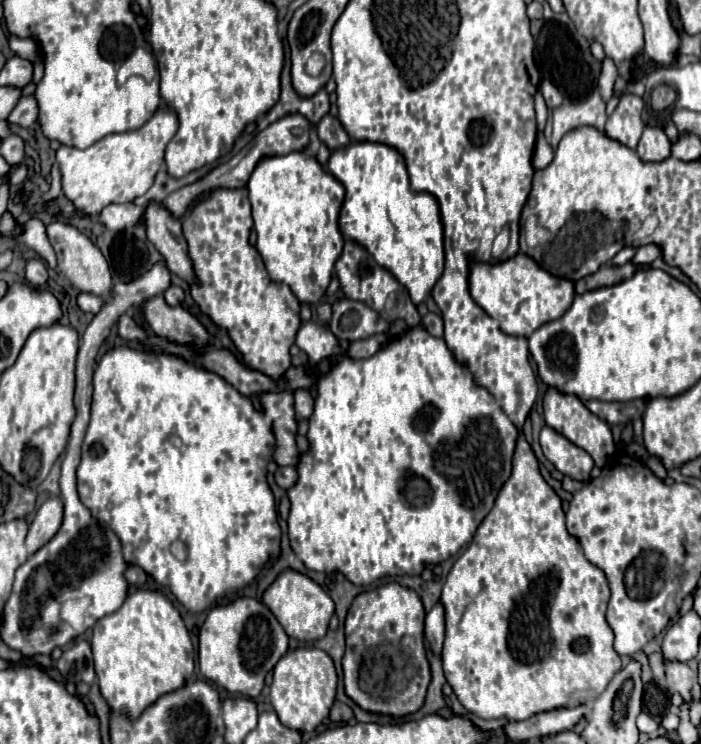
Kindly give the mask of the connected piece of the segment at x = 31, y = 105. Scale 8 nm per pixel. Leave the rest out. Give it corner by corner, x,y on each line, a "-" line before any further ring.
28,96
28,98
20,98
16,108
10,112
8,122
16,124
16,126
22,126
22,128
28,128
30,124
36,122
36,118
38,118
36,100
34,100
34,96

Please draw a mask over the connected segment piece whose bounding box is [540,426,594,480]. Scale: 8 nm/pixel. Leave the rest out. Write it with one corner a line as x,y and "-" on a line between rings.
544,426
540,432
540,446
544,456
560,470
564,476
576,480
588,480
594,460
590,454
578,446
574,446
568,438
560,436
554,428

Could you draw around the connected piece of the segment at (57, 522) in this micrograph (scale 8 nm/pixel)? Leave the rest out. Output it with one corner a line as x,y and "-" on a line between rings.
48,498
36,512
28,536
26,536
26,548
28,554
34,554
36,550
40,550
44,544
48,544
56,532
62,526
62,518
64,518
64,504
60,498

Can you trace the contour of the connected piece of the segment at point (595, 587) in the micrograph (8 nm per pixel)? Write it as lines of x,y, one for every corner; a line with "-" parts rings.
520,434
516,454
514,454
512,476
508,478
508,482
500,490
492,512
478,526
472,544
454,562
454,566
446,578
446,584
442,588
440,602
444,604
444,610
446,610
446,640
444,640
444,648
442,648
442,662
444,662
444,674
446,674
448,684
454,688
462,706
480,718
508,718
510,722
520,722
520,720
528,720
530,716
534,716
538,712
566,708
566,706
574,708
578,704
592,704
592,700
596,700
596,696
600,696
604,692
608,682
614,678
614,674
618,670
622,670
622,660
612,646
612,628
606,622
608,600
610,600
610,586
608,586
604,572
600,568
596,568
594,564
590,564
582,556
578,540
568,536
568,530
564,524
562,502
552,492
552,488
544,482
544,478
540,476
538,460
536,460
530,444

